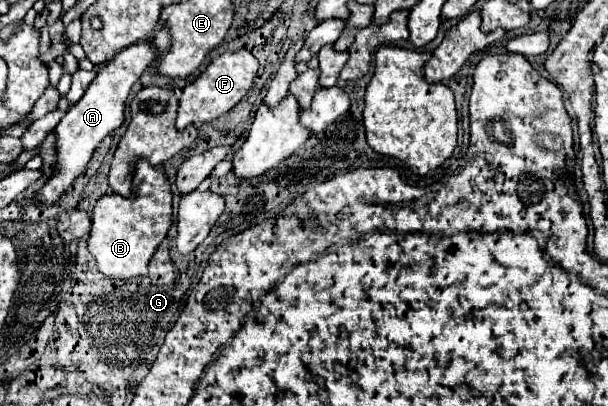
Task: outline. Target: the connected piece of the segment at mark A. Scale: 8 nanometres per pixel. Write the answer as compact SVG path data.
M141 41L135 43L133 47L127 47L125 51L119 51L109 63L105 63L93 83L87 87L85 95L65 113L65 117L59 121L55 127L55 137L57 137L57 169L53 177L45 183L41 191L37 191L35 199L39 203L51 205L55 203L65 189L85 171L95 147L103 141L105 135L113 133L121 123L125 121L125 99L129 95L129 89L139 81L143 71L161 55L159 49L151 45L151 41Z

